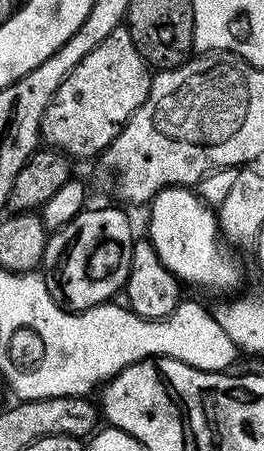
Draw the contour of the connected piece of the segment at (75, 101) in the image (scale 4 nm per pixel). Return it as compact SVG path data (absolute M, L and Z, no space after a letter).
M126 28L112 31L104 43L99 43L97 47L92 47L89 55L84 55L76 67L60 83L56 95L48 103L48 107L42 116L41 140L51 149L57 149L59 153L65 153L71 159L77 157L94 157L106 152L106 148L111 145L120 135L120 131L128 123L130 116L140 108L144 99L148 99L150 94L150 83L152 80L151 66L136 51L136 43L132 43L132 35Z

